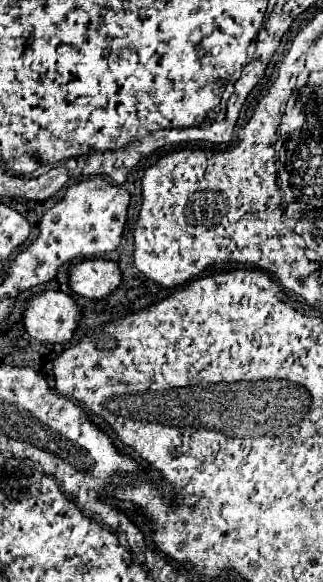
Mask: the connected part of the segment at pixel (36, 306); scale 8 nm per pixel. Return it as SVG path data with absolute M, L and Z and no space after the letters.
M45 290L25 302L23 324L29 336L41 342L69 342L81 310L71 296L59 290Z

